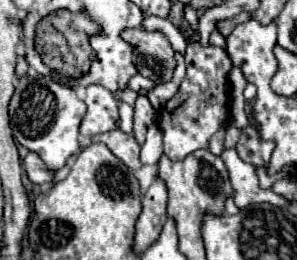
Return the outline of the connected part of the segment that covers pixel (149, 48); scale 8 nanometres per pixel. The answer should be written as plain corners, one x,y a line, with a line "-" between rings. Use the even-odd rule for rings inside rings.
134,27
126,29
122,37
136,49
134,63
140,75
152,79
156,85
168,83
172,79
176,59
174,59
174,49
170,47
166,35
158,31
148,33
142,27

